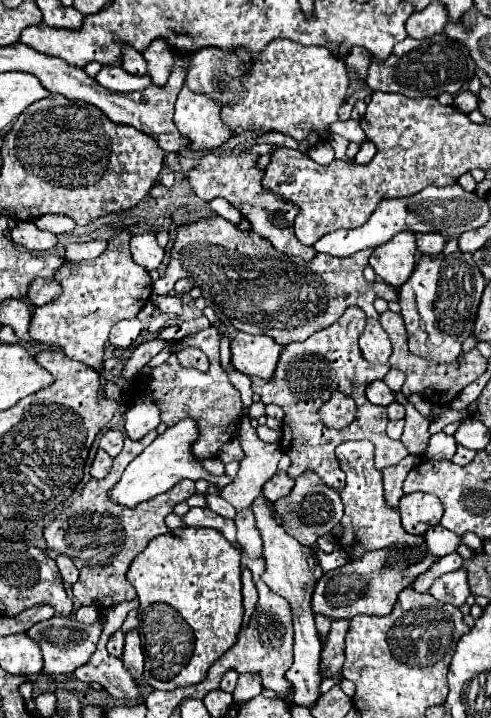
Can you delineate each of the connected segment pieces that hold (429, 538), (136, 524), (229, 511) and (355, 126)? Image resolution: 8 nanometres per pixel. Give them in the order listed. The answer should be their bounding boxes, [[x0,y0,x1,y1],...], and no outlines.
[[424,524,462,556],[44,430,194,610],[204,484,236,518],[330,118,366,144]]

